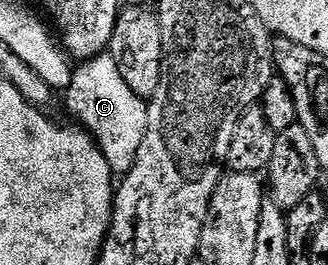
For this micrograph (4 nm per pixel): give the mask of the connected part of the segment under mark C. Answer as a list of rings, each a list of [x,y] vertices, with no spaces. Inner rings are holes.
[[[111,54],[83,60],[73,70],[66,95],[69,109],[76,114],[75,122],[100,146],[102,157],[106,157],[112,172],[120,177],[127,175],[138,157],[138,149],[142,149],[142,137],[146,137],[148,103],[140,99],[126,81],[122,81],[120,67]]]

